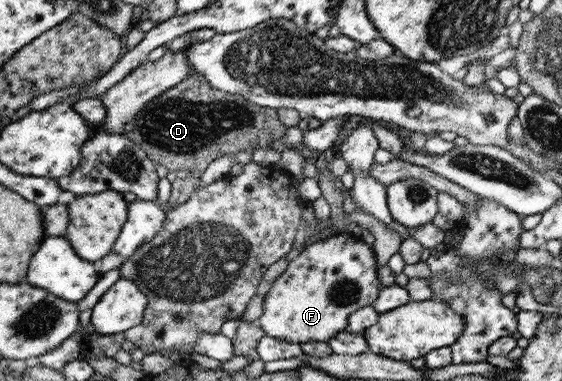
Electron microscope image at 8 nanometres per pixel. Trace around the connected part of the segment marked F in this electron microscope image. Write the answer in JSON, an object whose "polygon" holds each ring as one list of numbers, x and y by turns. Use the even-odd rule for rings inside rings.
{"polygon":[[342,233,326,238,318,237,289,263,287,270,272,282,263,303,263,314,257,320,264,333,281,341,302,344,307,341,331,339,348,327,348,317,361,307,372,305,383,289,379,282,378,264,372,247,358,237]]}

